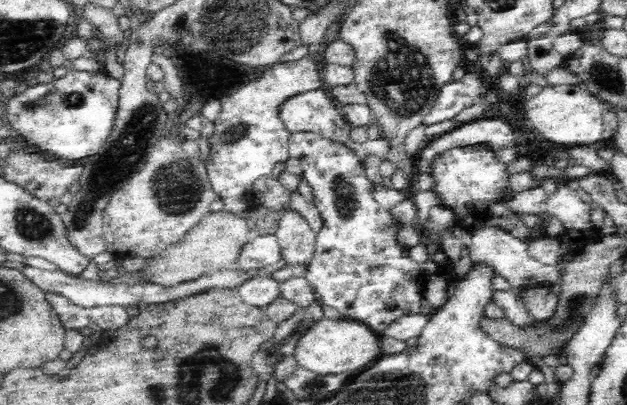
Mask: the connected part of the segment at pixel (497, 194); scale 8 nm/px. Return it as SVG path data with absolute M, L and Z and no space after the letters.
M466 146L441 153L434 159L431 171L435 179L434 192L439 194L440 206L451 210L455 219L466 231L474 227L502 227L504 231L525 242L543 234L539 227L528 227L513 213L507 202L513 192L506 192L509 183L507 166L496 160L494 152L484 146Z

